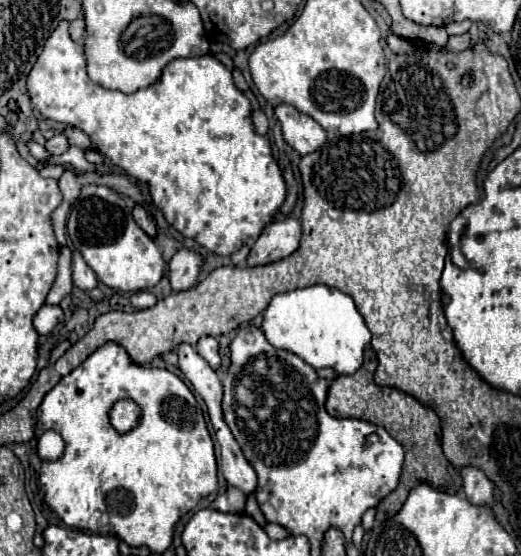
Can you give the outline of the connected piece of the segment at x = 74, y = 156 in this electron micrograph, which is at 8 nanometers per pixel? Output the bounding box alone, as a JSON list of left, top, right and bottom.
[41,146,111,174]

